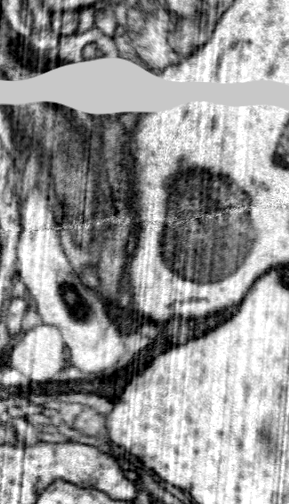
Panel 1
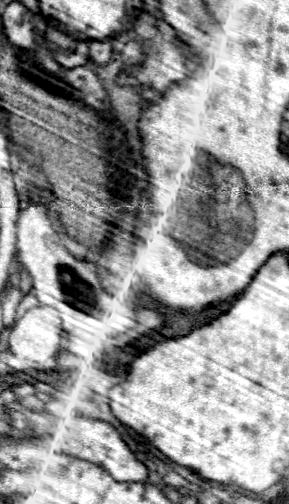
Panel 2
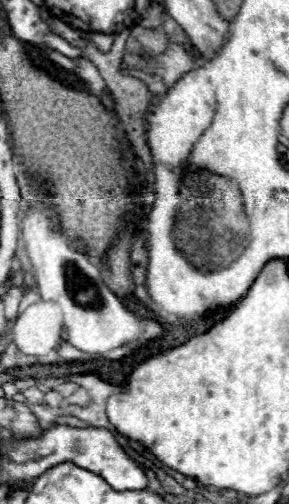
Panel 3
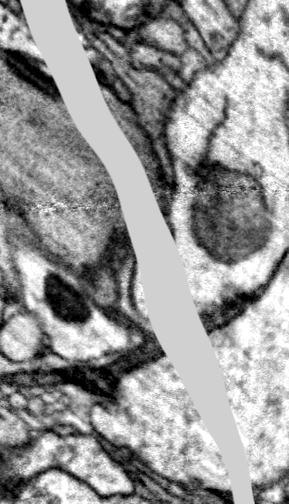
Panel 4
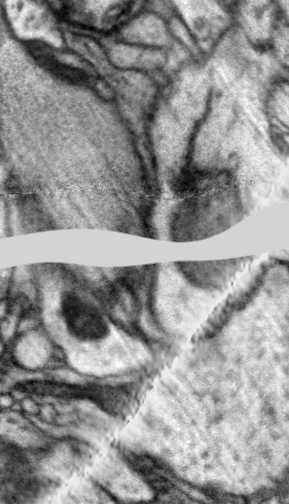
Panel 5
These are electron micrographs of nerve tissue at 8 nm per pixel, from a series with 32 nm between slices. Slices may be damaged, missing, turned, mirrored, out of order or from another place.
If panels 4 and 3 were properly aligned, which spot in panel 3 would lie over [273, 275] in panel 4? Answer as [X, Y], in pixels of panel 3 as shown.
[253, 284]

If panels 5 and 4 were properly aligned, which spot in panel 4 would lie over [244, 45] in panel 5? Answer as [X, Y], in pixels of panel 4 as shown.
[253, 54]

